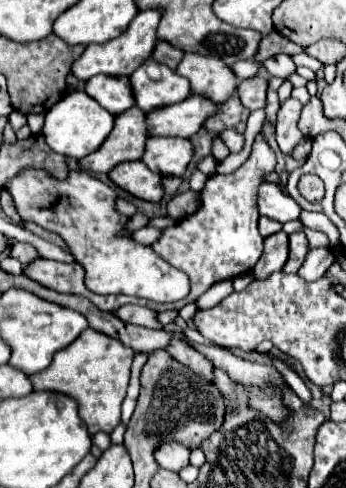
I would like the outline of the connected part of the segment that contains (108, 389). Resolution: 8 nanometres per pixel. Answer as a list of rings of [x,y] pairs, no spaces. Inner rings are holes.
[[[86,328],[86,332],[82,332],[74,344],[70,344],[70,348],[54,356],[50,368],[30,376],[30,380],[34,384],[34,390],[54,390],[76,398],[80,404],[80,416],[86,422],[90,434],[96,434],[100,430],[110,434],[120,422],[120,408],[126,398],[132,360],[134,352],[120,340]]]

